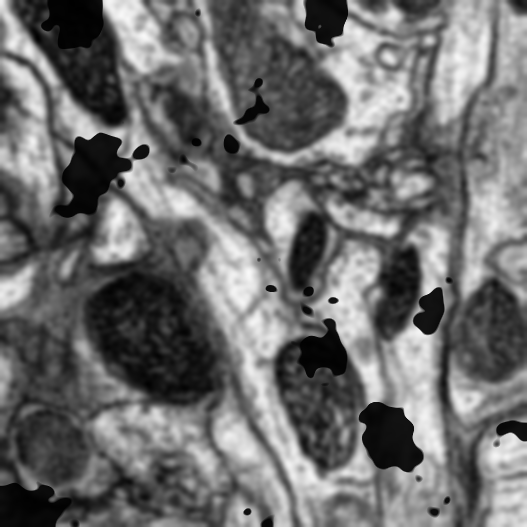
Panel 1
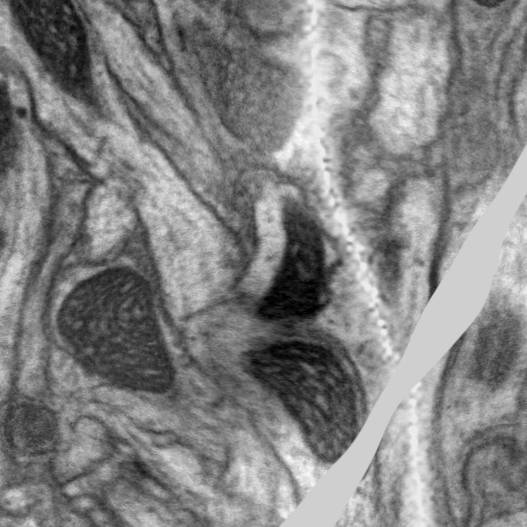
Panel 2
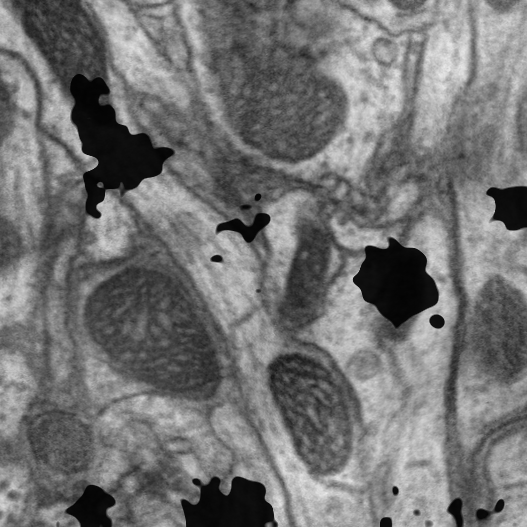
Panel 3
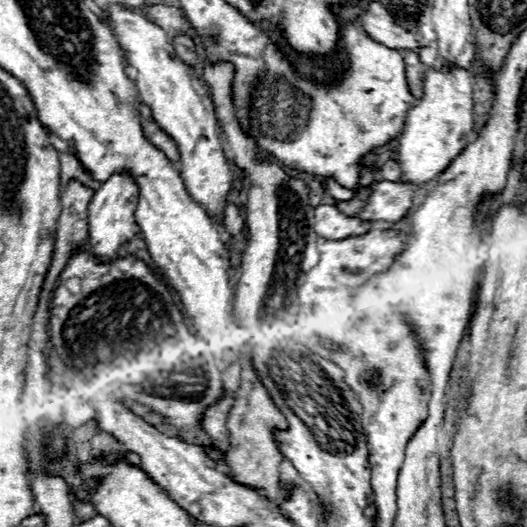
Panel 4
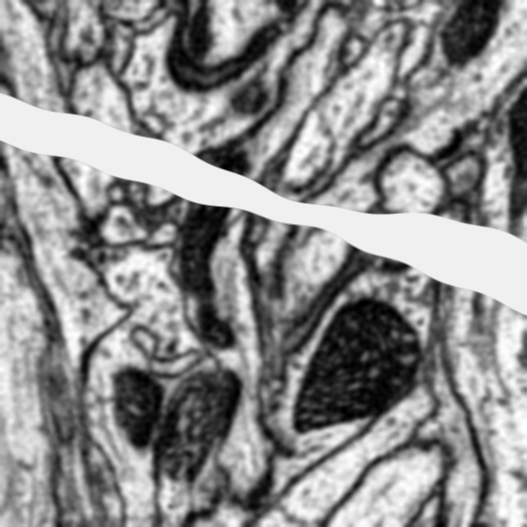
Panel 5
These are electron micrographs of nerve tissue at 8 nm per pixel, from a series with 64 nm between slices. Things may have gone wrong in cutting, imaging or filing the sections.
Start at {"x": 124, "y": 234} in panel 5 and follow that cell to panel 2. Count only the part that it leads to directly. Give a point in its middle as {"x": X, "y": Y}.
{"x": 372, "y": 183}

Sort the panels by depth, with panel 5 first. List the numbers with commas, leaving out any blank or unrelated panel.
5, 4, 2, 3, 1

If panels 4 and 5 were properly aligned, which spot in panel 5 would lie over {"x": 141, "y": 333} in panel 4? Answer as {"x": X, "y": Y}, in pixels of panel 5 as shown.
{"x": 350, "y": 353}

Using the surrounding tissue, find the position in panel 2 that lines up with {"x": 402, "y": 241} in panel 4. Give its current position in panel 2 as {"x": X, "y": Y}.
{"x": 391, "y": 230}

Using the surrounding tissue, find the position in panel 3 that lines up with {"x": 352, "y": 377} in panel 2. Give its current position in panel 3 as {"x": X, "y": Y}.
{"x": 342, "y": 388}

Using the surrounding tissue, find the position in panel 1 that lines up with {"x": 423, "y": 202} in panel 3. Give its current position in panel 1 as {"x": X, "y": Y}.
{"x": 431, "y": 196}

